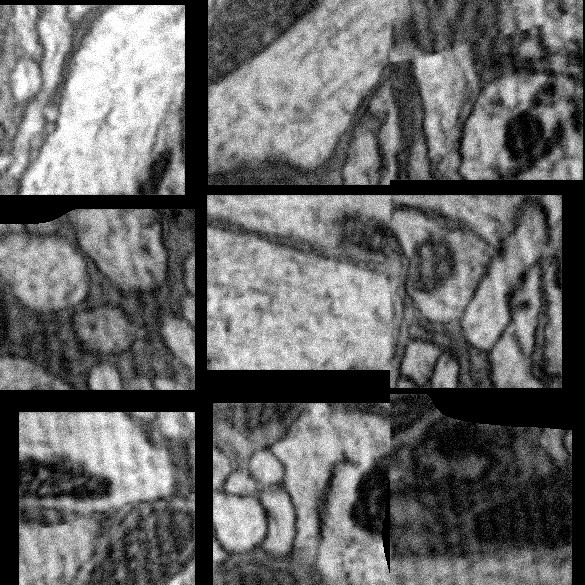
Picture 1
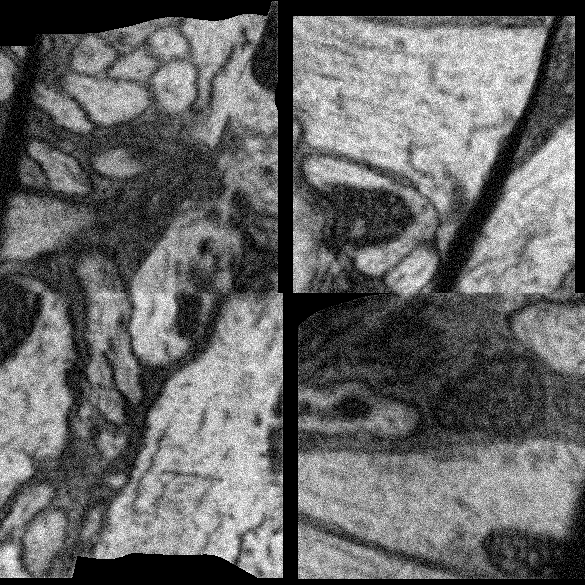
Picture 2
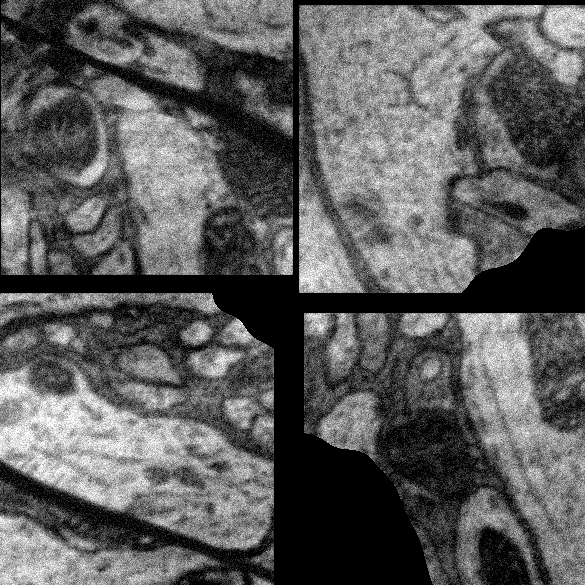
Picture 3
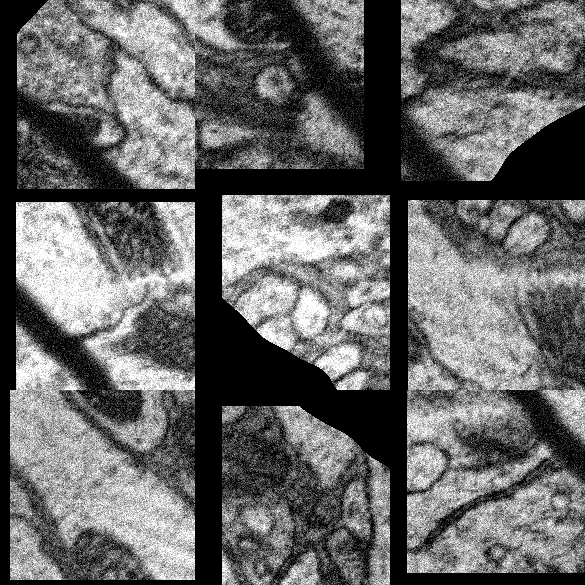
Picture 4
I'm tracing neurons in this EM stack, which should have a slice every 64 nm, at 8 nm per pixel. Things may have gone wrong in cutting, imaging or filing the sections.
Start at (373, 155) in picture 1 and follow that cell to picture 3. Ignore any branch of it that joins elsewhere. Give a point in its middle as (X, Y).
(210, 363)

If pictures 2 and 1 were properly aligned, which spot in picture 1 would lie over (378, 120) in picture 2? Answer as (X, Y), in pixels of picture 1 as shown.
(299, 332)

